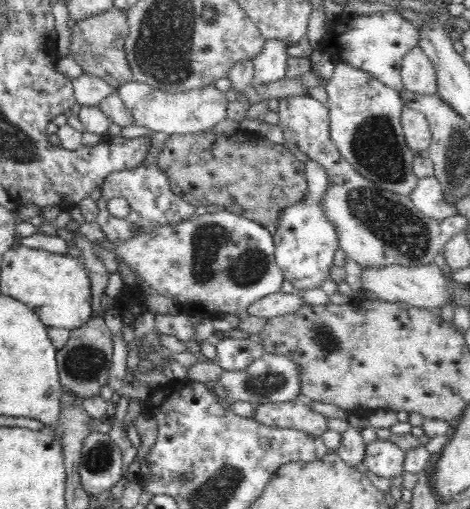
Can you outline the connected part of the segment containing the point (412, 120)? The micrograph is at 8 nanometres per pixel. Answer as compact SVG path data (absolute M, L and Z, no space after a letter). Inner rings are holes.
M404 108L400 122L409 149L419 154L430 148L432 144L431 128L423 113Z

